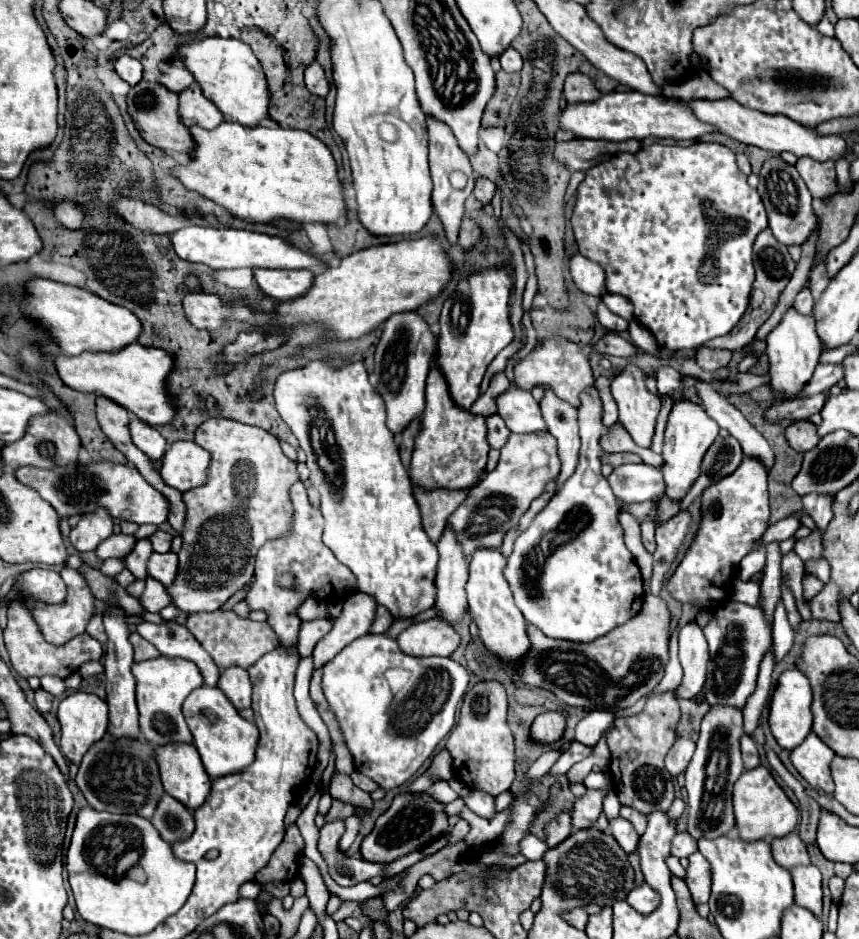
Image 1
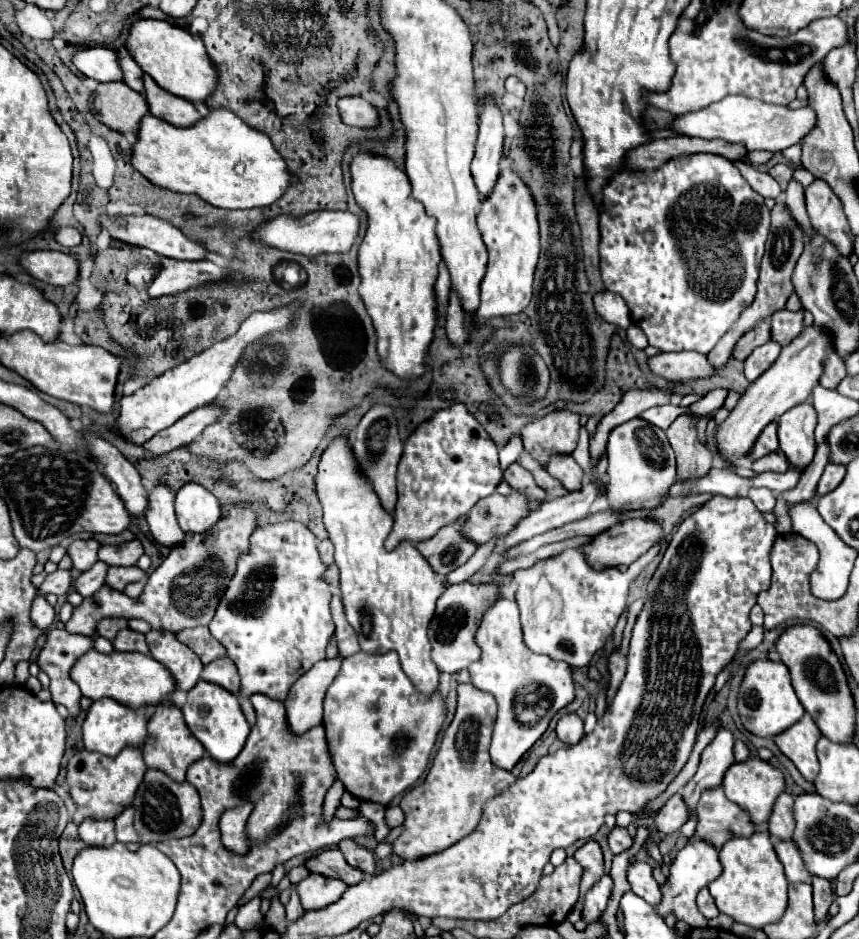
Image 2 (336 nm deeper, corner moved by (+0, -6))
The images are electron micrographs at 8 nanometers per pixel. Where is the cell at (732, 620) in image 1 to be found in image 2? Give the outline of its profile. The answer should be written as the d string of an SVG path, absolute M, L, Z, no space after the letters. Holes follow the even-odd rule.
M724 726L718 728L718 734L714 738L714 742L702 752L702 760L698 766L698 772L694 774L694 778L680 790L684 804L688 808L690 818L696 816L696 806L700 796L706 790L718 788L722 784L722 776L726 774L728 766L734 764L734 754L732 754L732 746L734 746L734 736L730 730L726 730Z

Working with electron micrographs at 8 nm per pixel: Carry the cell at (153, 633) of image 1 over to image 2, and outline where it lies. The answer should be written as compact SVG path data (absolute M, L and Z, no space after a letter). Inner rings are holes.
M150 630L146 634L146 644L150 648L150 656L156 658L174 678L176 690L190 690L200 680L200 672L204 664L198 658L192 658L188 646L178 642L172 632Z

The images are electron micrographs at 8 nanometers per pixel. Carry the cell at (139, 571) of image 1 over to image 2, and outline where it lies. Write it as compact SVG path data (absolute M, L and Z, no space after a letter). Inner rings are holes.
M96 562L90 570L82 572L74 584L76 584L76 592L82 596L82 598L88 598L92 596L94 592L98 592L102 586L104 586L104 574L106 574L108 566L104 566L104 562Z

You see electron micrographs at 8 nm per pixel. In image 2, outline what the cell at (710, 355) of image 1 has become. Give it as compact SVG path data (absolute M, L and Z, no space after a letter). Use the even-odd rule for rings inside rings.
M682 414L666 430L668 442L676 454L678 482L702 478L712 468L712 454L698 442L696 426L692 426L688 418L692 418L692 414Z

